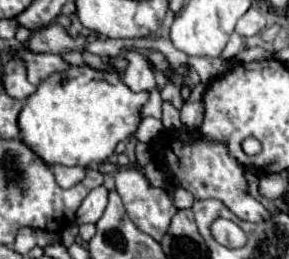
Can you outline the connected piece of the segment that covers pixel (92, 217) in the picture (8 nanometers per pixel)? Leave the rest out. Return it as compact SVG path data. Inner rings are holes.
M104 185L92 189L76 213L76 223L78 225L96 223L102 217L102 211L106 209L106 199L108 199L108 189Z

